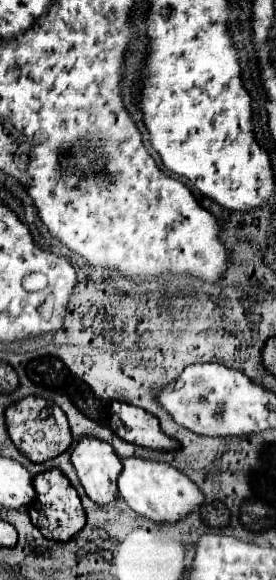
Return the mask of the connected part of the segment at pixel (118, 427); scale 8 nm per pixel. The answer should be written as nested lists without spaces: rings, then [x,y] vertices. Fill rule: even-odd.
[[[127,402],[109,404],[109,426],[119,438],[139,446],[151,446],[157,450],[177,448],[177,444],[161,432],[159,420],[153,414]]]

